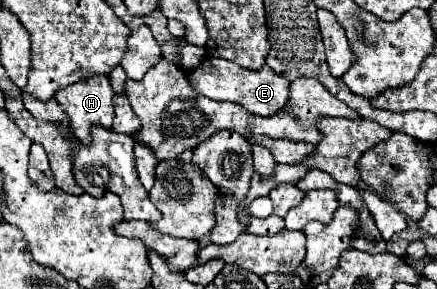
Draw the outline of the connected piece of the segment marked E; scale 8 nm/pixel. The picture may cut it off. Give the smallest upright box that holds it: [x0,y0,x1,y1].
[188,56,290,116]

